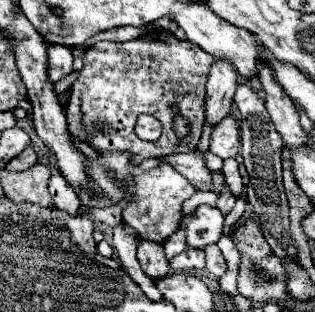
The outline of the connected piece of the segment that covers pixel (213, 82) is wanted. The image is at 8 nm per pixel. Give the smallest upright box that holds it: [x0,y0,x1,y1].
[206,58,238,124]

